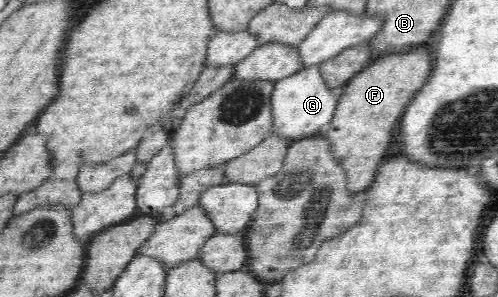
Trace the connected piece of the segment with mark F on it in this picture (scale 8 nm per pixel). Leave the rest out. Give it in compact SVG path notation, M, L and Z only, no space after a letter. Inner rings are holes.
M418 44L414 51L398 55L382 55L362 73L349 79L336 105L332 121L324 128L331 141L332 152L339 158L347 173L347 188L350 194L364 192L374 181L376 169L382 164L388 147L392 145L395 132L410 101L416 97L434 67L434 57L424 45Z

